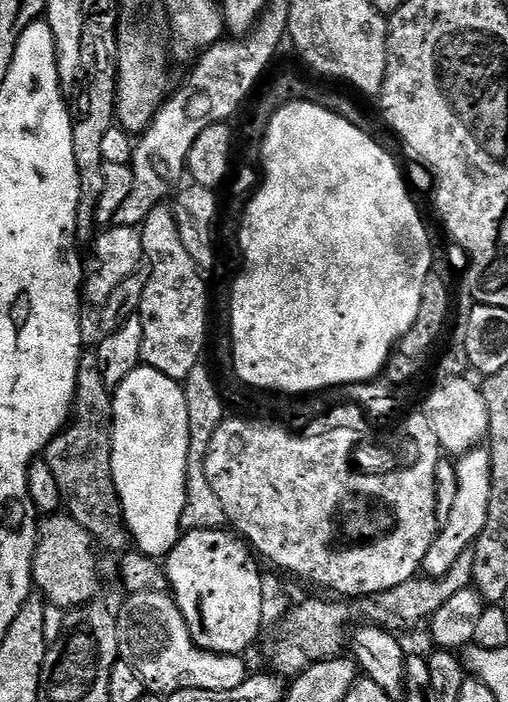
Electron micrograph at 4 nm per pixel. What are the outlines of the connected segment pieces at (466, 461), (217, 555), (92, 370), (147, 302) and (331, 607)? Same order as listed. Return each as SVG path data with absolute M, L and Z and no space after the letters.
M479 446L455 461L458 474L458 494L448 521L437 531L430 550L426 550L422 568L429 577L444 576L454 566L462 550L473 547L486 526L492 497L492 453L487 447Z
M228 530L184 532L166 557L166 584L198 647L220 656L239 656L260 636L264 580L253 549L239 535L224 531Z
M84 354L80 357L80 369L76 379L76 402L72 406L72 415L64 429L42 453L42 459L54 470L54 479L58 481L61 501L66 502L67 515L72 516L93 538L100 540L108 548L127 549L130 533L124 522L124 512L120 509L120 495L114 486L112 473L112 392L102 382L100 365L95 355Z
M161 206L150 210L150 214L145 218L144 223L139 227L142 234L142 250L144 251L144 258L146 261L146 279L144 281L144 293L142 294L142 302L140 303L140 311L138 313L140 321L142 322L142 354L140 355L141 361L147 367L158 370L162 374L166 374L166 378L174 378L175 380L183 381L190 374L190 370L194 370L196 364L201 363L204 352L204 343L208 340L208 288L204 285L201 269L197 268L195 262L190 258L190 254L186 250L186 246L182 246L182 234L178 234L178 224L175 216L172 214L171 207Z
M305 598L292 608L284 616L284 621L280 624L280 634L276 641L272 644L272 668L271 671L281 678L294 678L298 674L302 674L304 669L309 668L312 664L317 664L323 660L335 660L341 655L340 652L345 651L346 637L349 635L350 627L348 623L352 620L351 603L336 602L334 604L330 600L311 600Z

